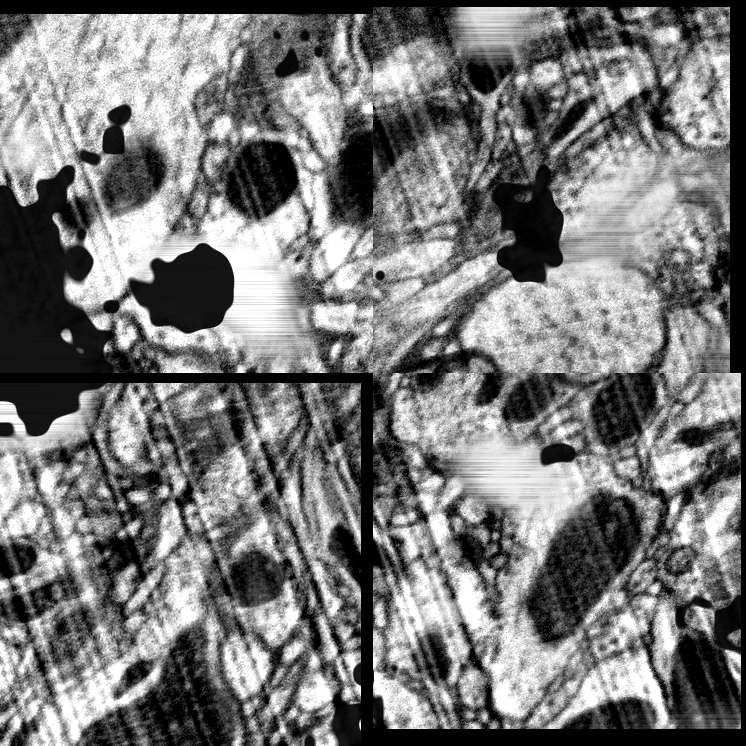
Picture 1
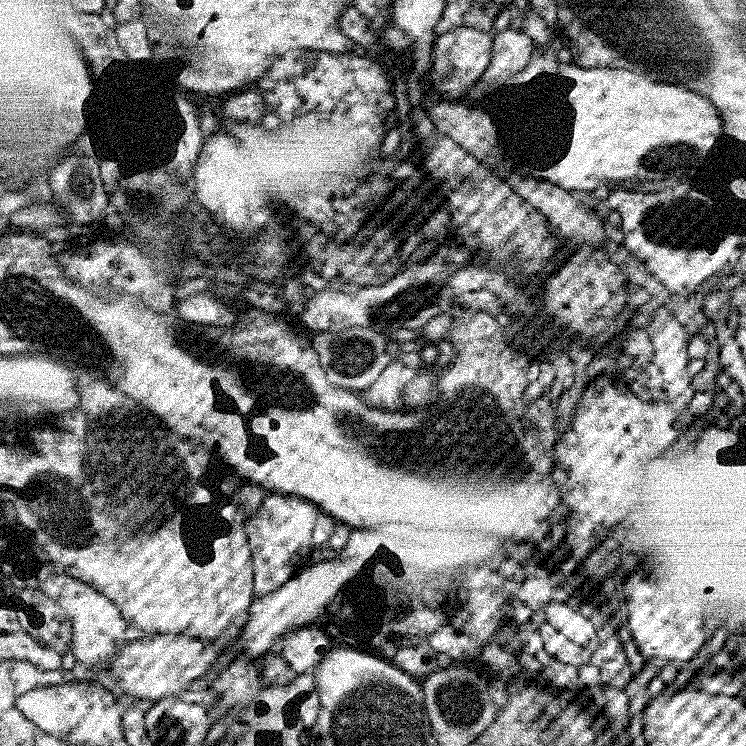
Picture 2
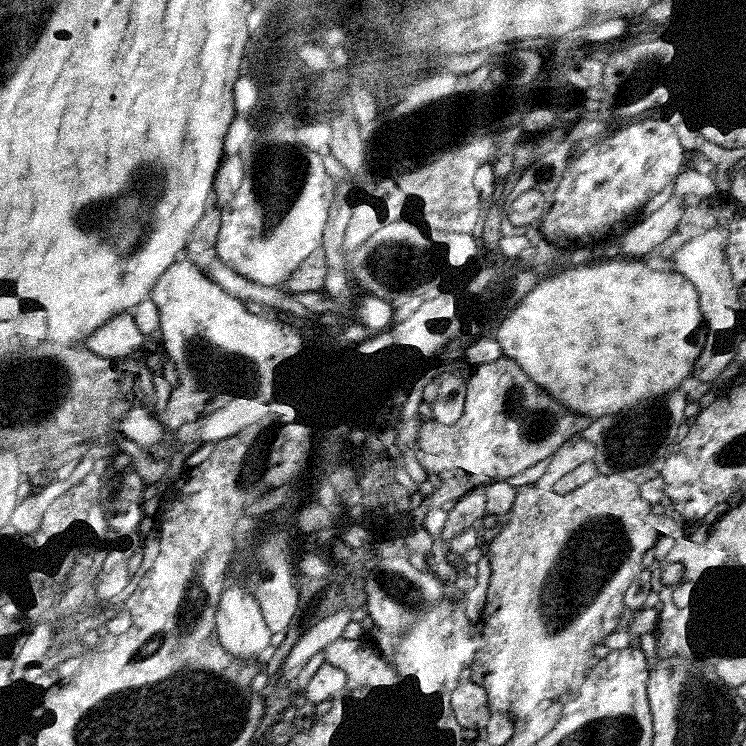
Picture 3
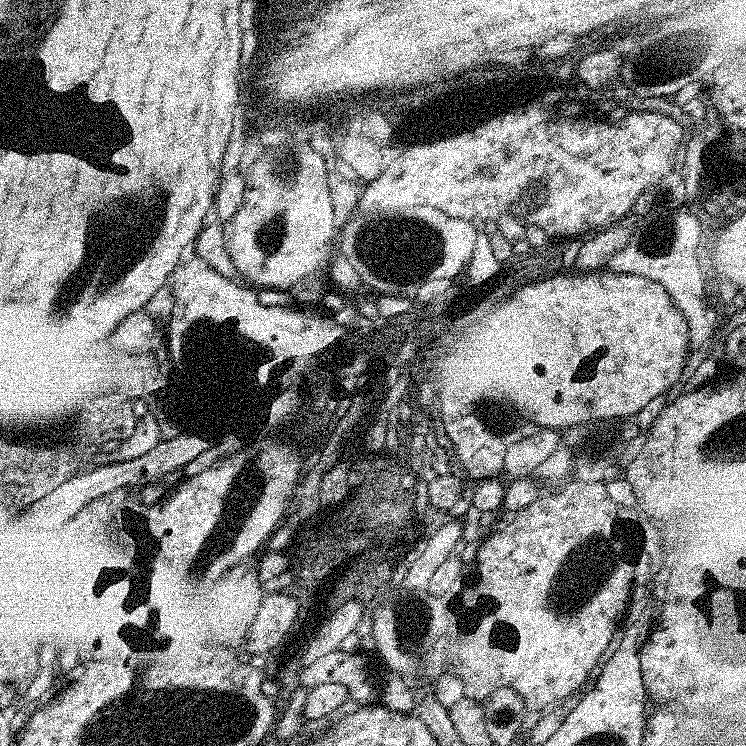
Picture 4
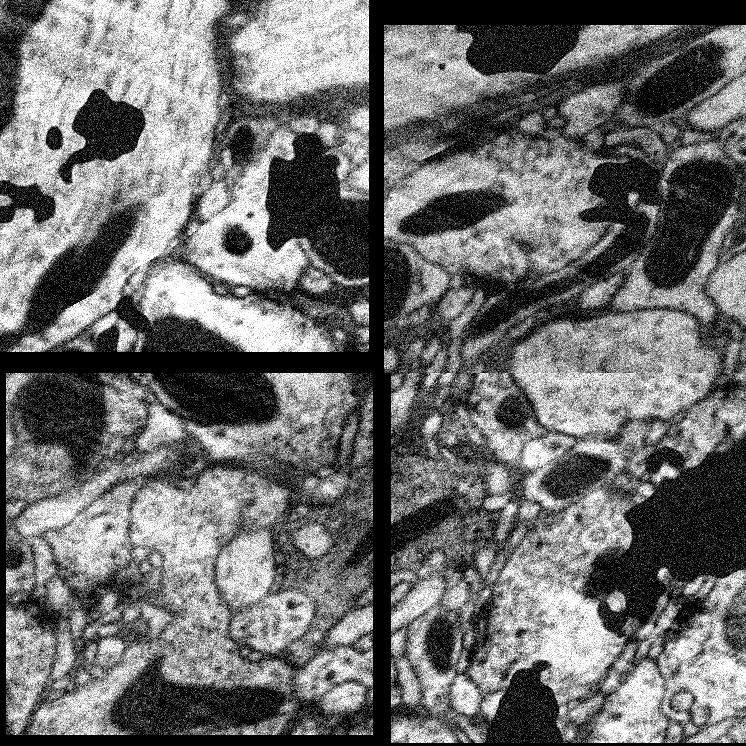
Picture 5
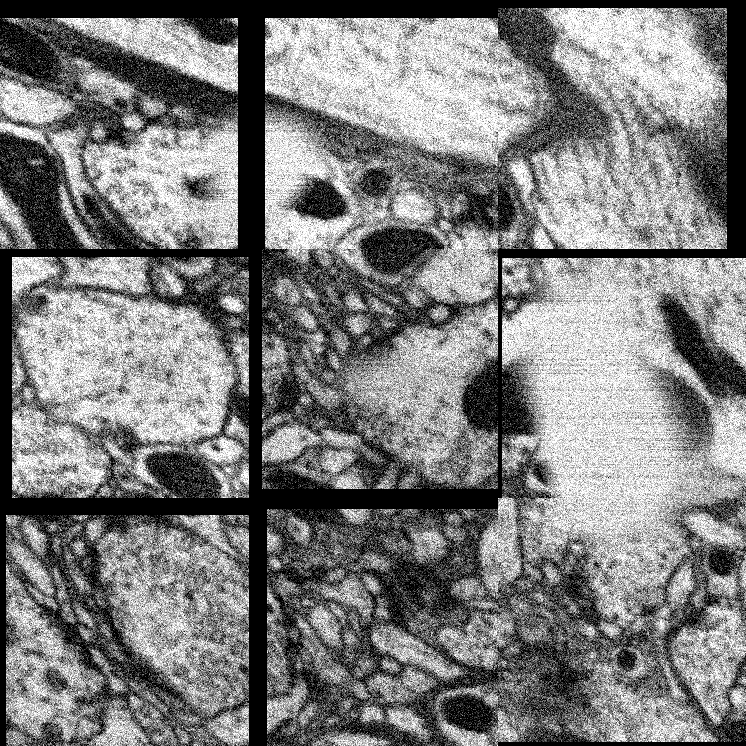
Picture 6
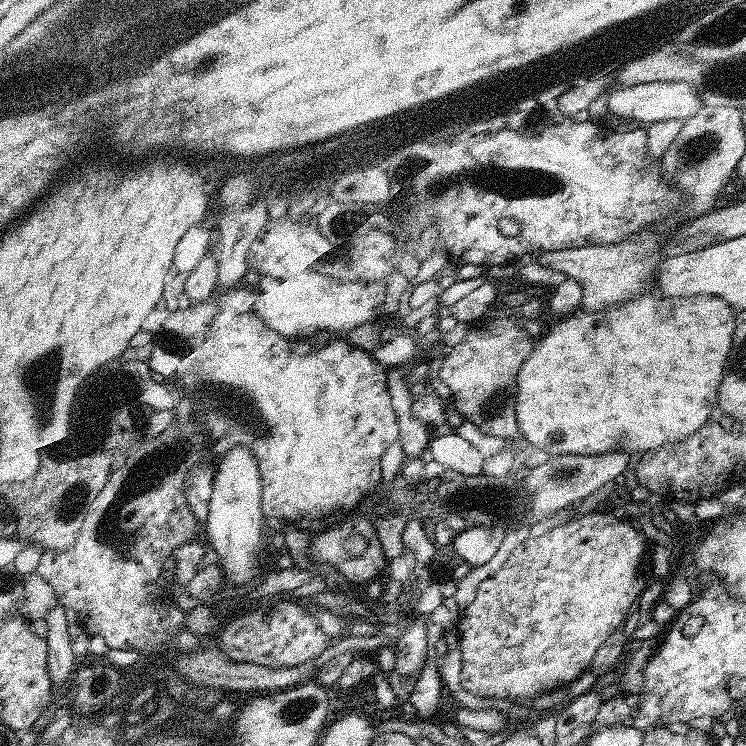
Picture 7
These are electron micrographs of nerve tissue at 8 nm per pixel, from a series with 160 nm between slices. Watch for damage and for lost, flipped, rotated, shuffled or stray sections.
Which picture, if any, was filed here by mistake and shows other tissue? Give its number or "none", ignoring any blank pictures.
2

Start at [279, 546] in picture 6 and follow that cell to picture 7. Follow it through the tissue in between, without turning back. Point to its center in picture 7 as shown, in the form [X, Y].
[476, 546]

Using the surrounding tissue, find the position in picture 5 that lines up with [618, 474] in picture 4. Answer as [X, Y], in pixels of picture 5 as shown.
[640, 474]

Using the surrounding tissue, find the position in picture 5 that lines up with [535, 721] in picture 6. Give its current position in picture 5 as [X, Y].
[201, 723]

